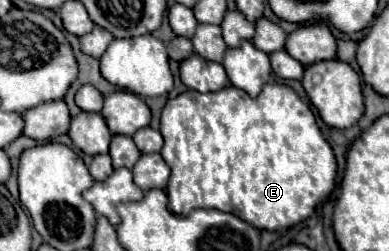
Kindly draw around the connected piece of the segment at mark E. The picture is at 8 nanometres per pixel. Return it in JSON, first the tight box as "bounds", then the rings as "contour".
{"bounds":[161,84,337,232],"contour":[[[265,84],[261,94],[257,98],[251,98],[247,96],[243,90],[235,88],[235,86],[227,86],[223,90],[217,90],[217,92],[207,92],[207,94],[201,94],[201,92],[195,92],[195,90],[187,90],[183,94],[179,94],[177,98],[171,98],[167,100],[163,112],[161,112],[161,136],[165,140],[163,148],[161,148],[161,156],[163,160],[169,164],[171,168],[171,178],[169,178],[169,186],[167,186],[167,196],[169,196],[169,210],[179,214],[179,216],[189,216],[189,212],[197,210],[197,208],[215,208],[215,210],[221,210],[221,212],[229,212],[241,220],[245,220],[247,224],[251,224],[253,228],[257,230],[269,230],[269,232],[275,232],[275,230],[287,230],[303,220],[307,220],[315,206],[319,202],[323,202],[333,186],[335,186],[335,172],[337,172],[337,162],[335,162],[335,156],[333,156],[333,150],[331,146],[327,144],[327,140],[323,138],[321,130],[317,128],[315,124],[315,116],[311,112],[311,108],[285,84]]]}

